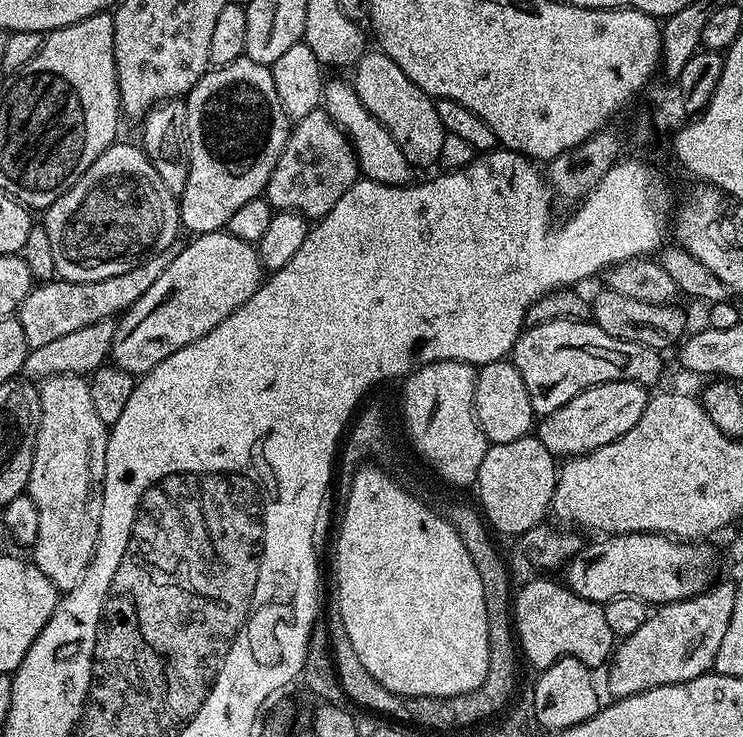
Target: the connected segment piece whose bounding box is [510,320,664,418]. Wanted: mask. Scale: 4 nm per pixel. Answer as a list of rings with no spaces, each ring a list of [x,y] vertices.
[[[555,320],[525,327],[510,353],[513,366],[526,382],[533,413],[540,418],[599,384],[629,380],[652,386],[664,368],[660,356],[657,349],[645,344],[610,338],[606,330],[587,320]]]

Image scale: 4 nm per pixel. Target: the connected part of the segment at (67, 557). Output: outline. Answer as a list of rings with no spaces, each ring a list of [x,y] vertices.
[[[68,372],[61,376],[49,376],[39,385],[39,389],[40,425],[36,431],[34,458],[26,489],[26,495],[38,508],[38,538],[31,545],[30,559],[38,566],[38,570],[42,570],[42,574],[46,574],[46,578],[50,578],[50,582],[54,582],[56,589],[65,593],[78,586],[96,552],[104,497],[104,459],[109,429],[94,410],[90,386],[85,377],[71,376]]]

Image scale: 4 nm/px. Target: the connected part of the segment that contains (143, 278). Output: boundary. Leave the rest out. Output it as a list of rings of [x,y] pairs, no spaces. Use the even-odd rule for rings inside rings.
[[[179,243],[166,246],[158,254],[146,258],[134,270],[126,270],[126,274],[114,274],[114,278],[102,278],[94,282],[74,282],[55,278],[48,283],[37,283],[30,294],[20,303],[18,319],[26,336],[29,349],[47,346],[50,342],[62,338],[65,334],[74,334],[74,330],[82,330],[82,326],[90,326],[94,322],[111,320],[127,312],[154,282],[162,275],[166,266],[178,258],[181,245]]]

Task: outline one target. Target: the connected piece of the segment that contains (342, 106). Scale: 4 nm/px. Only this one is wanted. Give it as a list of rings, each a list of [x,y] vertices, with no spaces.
[[[329,79],[324,86],[322,107],[330,114],[330,118],[348,136],[352,143],[352,149],[356,151],[356,161],[360,167],[361,177],[365,180],[373,180],[379,184],[402,184],[407,185],[413,179],[413,165],[408,163],[406,154],[398,150],[398,142],[390,138],[390,130],[362,106],[362,98],[358,98],[355,83],[344,80]]]

